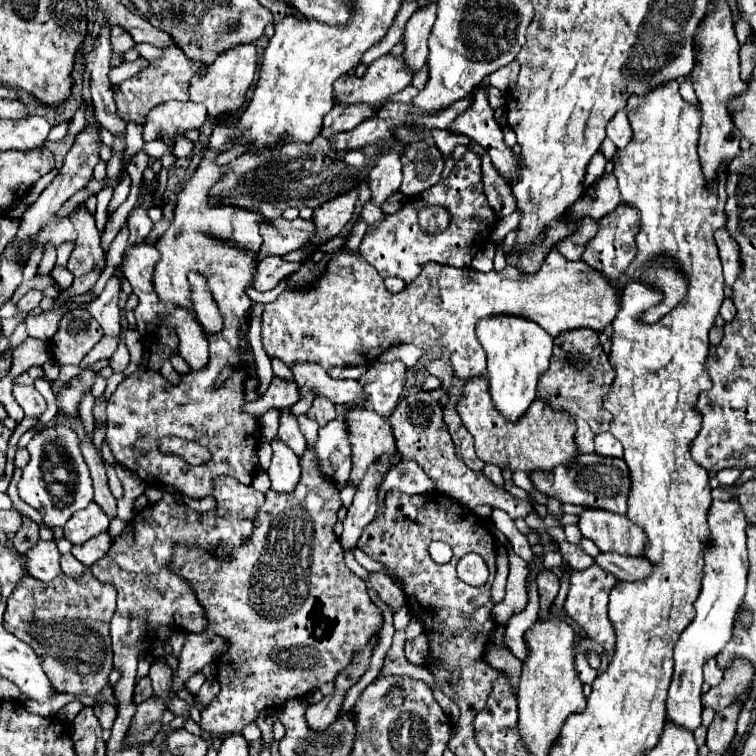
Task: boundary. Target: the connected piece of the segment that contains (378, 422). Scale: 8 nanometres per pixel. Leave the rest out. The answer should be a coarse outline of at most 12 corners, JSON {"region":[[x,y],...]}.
{"region":[[373,410],[349,418],[353,470],[359,486],[381,456],[395,456],[387,420]]}

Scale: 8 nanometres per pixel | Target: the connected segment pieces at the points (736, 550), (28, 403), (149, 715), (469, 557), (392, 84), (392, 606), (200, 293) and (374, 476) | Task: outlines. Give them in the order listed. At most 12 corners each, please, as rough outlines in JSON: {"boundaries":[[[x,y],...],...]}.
{"boundaries":[[[713,500],[697,616],[675,644],[667,720],[701,726],[703,664],[733,636],[747,522]],[[13,386],[25,416],[41,416],[45,398],[33,386]],[[141,702],[131,722],[129,744],[151,742],[161,728],[165,704]],[[478,554],[457,563],[457,576],[469,586],[483,586],[489,570]],[[381,56],[361,78],[333,82],[341,108],[367,102],[375,108],[411,84],[401,56]],[[369,572],[369,584],[393,614],[405,594],[385,572]],[[199,276],[195,284],[193,300],[199,322],[207,332],[217,332],[223,318],[211,300],[211,292],[203,288]],[[371,472],[357,488],[343,520],[341,546],[351,550],[363,528],[375,518],[375,484],[383,472]]]}

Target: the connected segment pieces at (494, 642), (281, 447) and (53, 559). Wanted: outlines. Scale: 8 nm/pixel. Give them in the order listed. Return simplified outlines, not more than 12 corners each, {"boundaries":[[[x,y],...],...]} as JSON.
{"boundaries":[[[497,626],[487,662],[506,672],[517,693],[523,662],[501,646],[505,626]],[[279,438],[271,442],[271,490],[289,494],[301,478],[299,458]],[[55,540],[39,542],[27,556],[33,578],[49,582],[61,574]]]}

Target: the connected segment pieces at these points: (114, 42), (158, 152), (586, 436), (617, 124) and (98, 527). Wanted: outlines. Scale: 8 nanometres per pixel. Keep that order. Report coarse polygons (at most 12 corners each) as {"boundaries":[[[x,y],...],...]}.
{"boundaries":[[[111,28],[111,50],[125,54],[133,38],[123,28]],[[159,137],[145,143],[142,151],[149,157],[160,159],[172,154]],[[577,420],[575,440],[579,452],[595,448],[589,424]],[[625,110],[607,124],[607,138],[617,148],[631,142],[633,128]],[[95,502],[63,526],[65,538],[83,544],[107,532],[109,518]]]}

